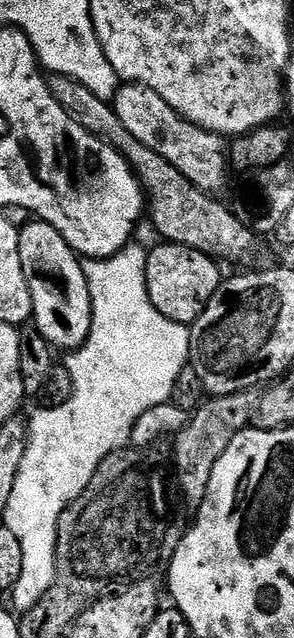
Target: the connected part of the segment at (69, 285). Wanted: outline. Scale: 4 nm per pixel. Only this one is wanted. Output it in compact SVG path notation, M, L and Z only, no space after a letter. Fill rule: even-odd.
M34 219L20 229L19 262L23 262L23 278L31 290L32 323L54 349L81 348L91 332L93 311L87 278L81 269L82 261L73 247L55 230L55 226Z

